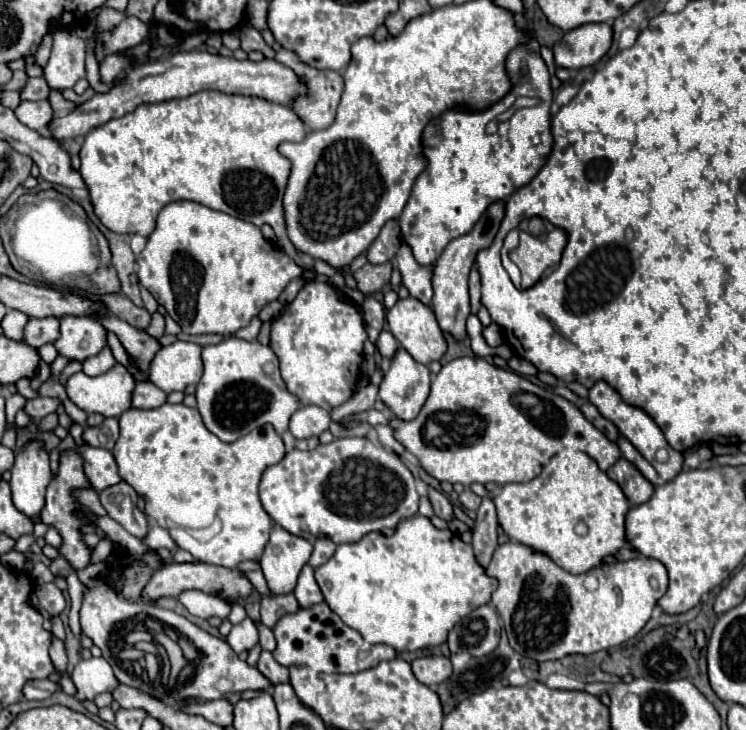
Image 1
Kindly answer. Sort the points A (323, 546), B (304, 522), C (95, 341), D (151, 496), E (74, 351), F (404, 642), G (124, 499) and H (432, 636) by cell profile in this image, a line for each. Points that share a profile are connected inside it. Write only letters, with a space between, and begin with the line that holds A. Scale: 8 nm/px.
A
B
C E
D
F H
G

